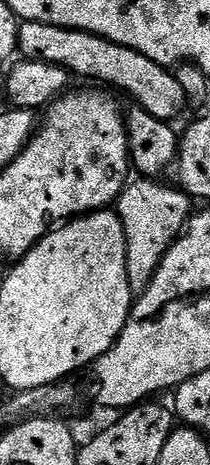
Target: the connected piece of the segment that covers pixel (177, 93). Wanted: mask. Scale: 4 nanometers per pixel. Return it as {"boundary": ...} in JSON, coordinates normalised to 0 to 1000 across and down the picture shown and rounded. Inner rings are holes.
{"boundary":[[[110,45],[90,56],[81,105],[95,116],[110,112],[114,125],[310,144],[319,155],[362,168],[438,166],[452,174],[533,183],[510,185],[533,194],[590,191],[614,206],[643,209],[638,224],[695,239],[743,262],[829,262],[829,252],[871,232],[895,232],[890,204],[800,142],[757,140],[729,127],[671,118],[671,110],[562,97],[471,80],[457,71],[410,71],[395,62],[252,58],[171,45]]]}

